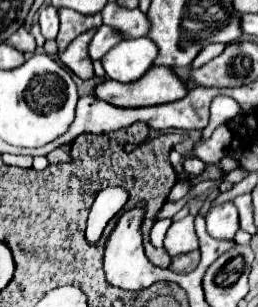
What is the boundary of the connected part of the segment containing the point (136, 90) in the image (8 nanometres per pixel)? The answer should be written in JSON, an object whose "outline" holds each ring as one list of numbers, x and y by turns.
{"outline":[[151,67,133,83,105,81,95,95,115,107,149,107,179,101,187,95,187,85,169,67]]}

